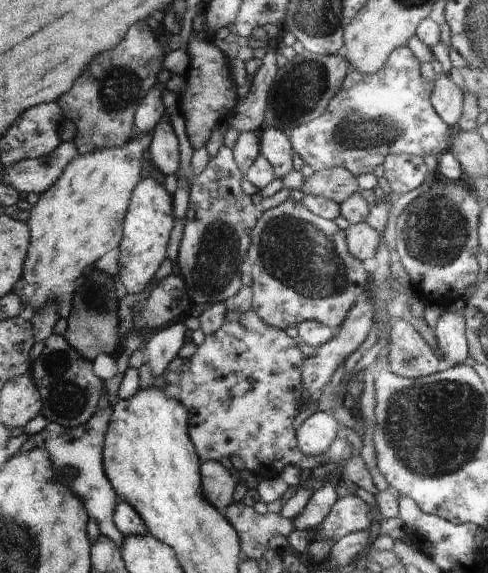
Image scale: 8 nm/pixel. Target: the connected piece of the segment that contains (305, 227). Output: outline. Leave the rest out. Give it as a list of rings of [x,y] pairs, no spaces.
[[[286,199],[284,203],[266,209],[258,217],[258,225],[252,231],[252,247],[248,253],[248,263],[252,267],[252,289],[254,289],[254,311],[262,317],[264,323],[286,329],[296,327],[304,321],[316,321],[332,329],[336,335],[344,323],[348,311],[356,305],[358,295],[362,295],[368,275],[346,243],[346,231],[338,229],[334,221],[316,217],[308,213],[298,201]]]

